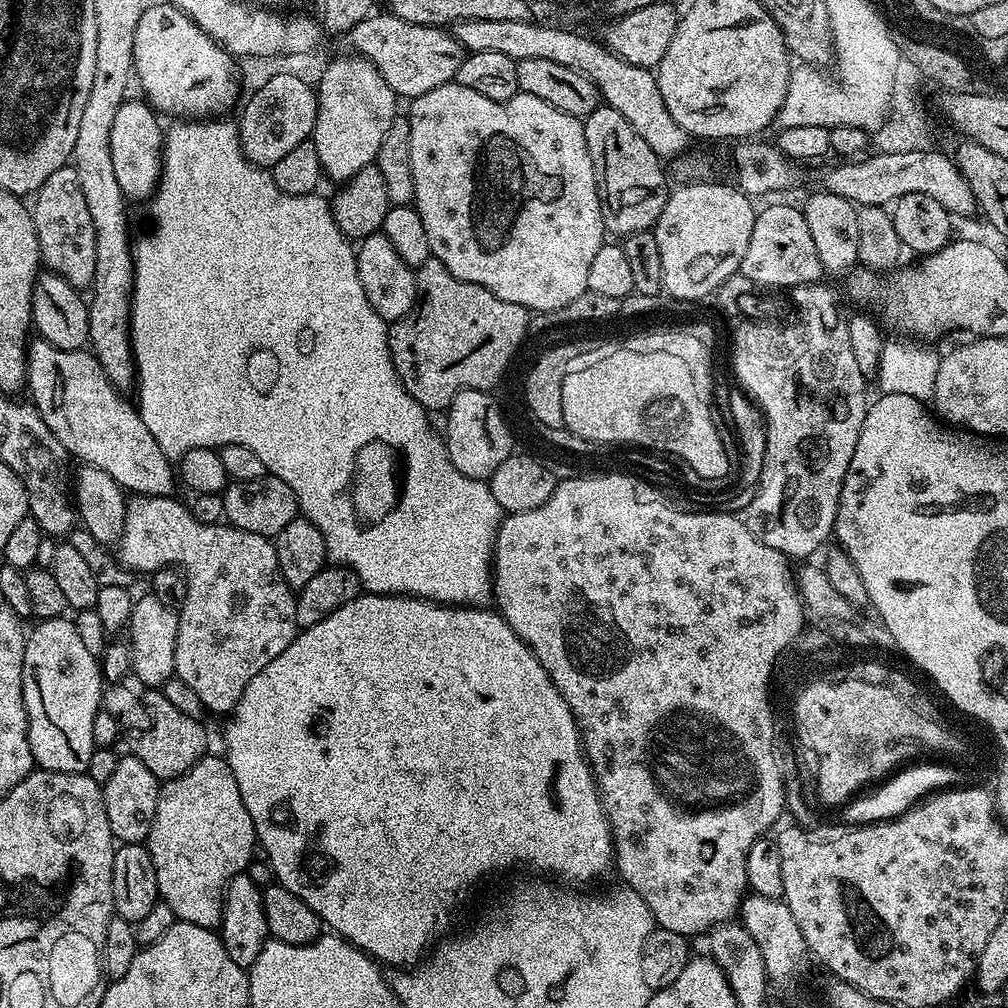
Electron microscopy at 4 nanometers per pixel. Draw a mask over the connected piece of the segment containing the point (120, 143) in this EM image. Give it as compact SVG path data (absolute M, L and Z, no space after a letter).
M125 99L124 104L118 106L114 127L110 130L110 159L114 161L114 174L118 178L118 186L122 186L122 194L132 202L148 202L156 194L160 172L164 168L166 128L160 125L161 117L151 104L143 99L132 99Z

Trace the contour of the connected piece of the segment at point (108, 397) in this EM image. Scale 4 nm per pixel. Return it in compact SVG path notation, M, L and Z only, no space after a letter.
M36 338L28 345L28 379L26 392L29 392L31 403L35 404L42 422L50 426L50 434L62 442L73 461L81 460L81 465L98 470L106 470L114 482L118 482L125 493L138 496L170 496L177 495L178 472L173 461L162 454L158 442L154 442L154 434L146 430L146 422L142 422L137 405L131 399L124 400L125 393L110 382L106 370L97 362L91 351L58 350L50 342Z

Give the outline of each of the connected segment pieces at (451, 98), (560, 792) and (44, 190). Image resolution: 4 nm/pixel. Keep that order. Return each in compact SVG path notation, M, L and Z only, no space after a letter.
M455 82L436 86L432 90L428 90L426 94L413 99L407 106L409 108L406 109L406 115L410 122L410 166L414 170L414 194L416 195L414 207L417 214L422 218L422 226L426 230L426 242L430 242L430 250L432 251L432 255L438 258L438 262L442 262L442 266L446 266L446 270L450 270L450 274L454 274L454 278L458 278L462 282L470 282L471 284L482 286L486 290L490 290L490 294L494 294L506 302L514 302L518 306L529 309L536 314L554 312L558 308L566 308L569 304L577 303L581 299L579 296L582 294L585 295L588 292L590 265L594 263L594 258L598 255L598 250L606 242L604 219L602 218L602 210L600 209L600 195L598 194L596 175L594 174L594 162L590 162L590 150L586 146L586 134L584 133L584 125L581 117L566 114L562 110L550 106L550 102L542 102L542 98L534 98L534 94L526 94L519 91L508 100L495 100L494 98L486 98L482 94L477 94L467 86L462 86Z
M361 594L361 595L360 595L360 596L359 596L359 597L358 597L358 598L354 598L354 599L353 599L353 600L352 600L352 601L350 601L350 603L349 603L349 604L347 604L347 605L346 605L346 606L342 606L342 607L341 607L341 608L339 608L339 609L338 609L338 610L334 610L334 614L330 614L330 615L329 615L329 616L327 616L327 617L326 617L326 618L322 618L322 622L318 622L318 623L317 623L317 624L315 624L315 625L314 625L314 626L310 626L310 627L309 627L309 628L305 628L305 629L303 629L303 630L300 630L300 631L297 631L297 634L296 634L296 638L295 638L295 640L293 640L293 642L292 642L292 644L291 644L291 645L290 645L290 646L286 646L286 650L282 650L282 654L278 654L278 658L274 658L274 662L270 662L270 663L268 663L268 664L267 664L267 666L265 666L265 667L264 667L264 668L263 668L263 669L262 669L262 670L258 670L258 674L254 674L254 678L250 678L250 686L246 686L246 690L242 690L242 698L238 698L238 702L237 702L237 703L236 703L236 706L235 706L235 708L233 708L233 709L232 709L232 711L231 711L231 713L230 713L230 715L229 715L229 716L228 716L228 717L227 717L227 720L228 720L228 725L226 725L226 726L225 726L225 728L224 728L224 748L225 748L225 750L224 750L224 749L223 749L223 751L224 751L224 752L225 752L225 753L226 753L226 759L227 759L227 762L228 762L228 765L229 765L229 766L230 766L230 770L231 770L231 771L232 771L232 773L233 773L233 774L234 774L234 782L238 782L238 794L242 794L242 802L246 802L246 810L250 810L250 818L251 818L251 819L252 819L252 821L253 821L253 822L254 822L254 830L255 830L255 831L256 831L256 838L257 838L257 841L258 841L258 844L259 844L259 847L260 847L260 848L261 848L261 849L262 849L262 848L263 848L263 847L264 847L264 852L265 852L265 854L266 854L266 855L268 855L268 857L266 857L266 860L267 860L267 863L268 863L268 864L269 864L269 865L270 865L270 867L271 867L271 870L272 870L272 874L273 874L273 877L275 877L275 879L276 879L276 880L277 880L277 881L278 881L278 883L280 883L280 885L282 885L282 887L283 887L283 888L285 888L285 889L286 889L286 890L290 890L290 894L298 894L298 898L302 898L302 902L306 902L306 906L310 906L310 910L314 910L314 914L318 914L318 918L319 918L319 919L320 919L320 923L321 923L321 925L324 925L324 926L327 926L327 927L328 927L328 924L329 924L329 926L330 926L330 927L332 927L332 928L329 928L329 929L331 929L331 931L332 931L332 932L333 932L333 933L335 933L335 935L337 935L337 936L342 936L342 937L344 937L344 939L345 939L345 940L347 940L347 941L348 941L348 943L349 943L349 944L352 944L352 945L354 945L354 946L355 946L355 947L356 947L356 948L361 948L361 950L362 950L362 951L364 951L364 953L366 953L366 955L367 955L367 956L370 956L370 957L372 957L372 959L373 959L373 960L375 960L375 961L377 961L377 962L379 962L379 963L380 963L380 964L381 964L381 965L384 965L384 966L387 966L387 964L393 964L393 966L394 966L394 967L393 967L393 969L396 969L396 970L404 970L404 969L407 969L407 968L408 968L408 967L409 967L409 966L415 966L415 965L417 965L417 964L419 964L419 963L421 963L421 961L423 961L423 960L424 960L424 959L425 959L425 956L426 956L426 953L427 953L427 952L428 952L428 951L429 951L429 949L431 949L431 948L432 948L432 947L433 947L433 945L435 945L435 944L436 944L436 943L437 943L437 941L439 941L439 940L440 940L440 939L441 939L441 937L443 937L443 936L444 936L444 935L445 935L445 933L444 933L444 934L443 934L443 932L444 932L444 931L446 931L446 930L447 930L447 928L448 928L448 927L450 927L450 926L451 926L451 924L452 924L452 915L454 915L454 914L455 914L455 912L456 912L456 907L458 907L458 906L459 906L459 904L460 904L460 903L462 903L462 902L463 902L463 900L464 900L464 899L466 899L466 898L467 898L467 896L468 896L468 891L470 891L470 890L471 890L471 888L472 888L472 887L474 887L474 886L475 886L475 884L476 884L476 880L480 880L480 879L482 879L482 878L483 878L483 876L488 876L488 875L490 875L490 874L491 874L491 872L504 872L504 871L506 871L506 870L507 870L507 868L533 868L533 870L534 870L534 871L536 871L536 872L553 872L553 874L554 874L554 875L556 875L556 876L557 876L557 878L556 878L556 877L555 877L555 879L556 879L556 880L557 880L557 881L560 881L560 882L563 882L563 883L564 883L564 884L565 884L565 885L568 885L568 886L576 886L576 885L572 885L572 884L588 884L588 883L590 883L590 882L591 882L591 880L596 880L596 879L598 879L598 878L599 878L599 876L600 876L600 875L602 875L602 874L603 874L603 872L604 872L604 871L606 871L606 870L607 870L607 868L609 868L609 869L611 869L611 868L612 868L612 867L613 867L613 864L614 864L614 849L613 849L613 846L612 846L612 828L611 828L611 827L610 827L610 825L608 825L608 819L607 819L607 818L606 818L606 814L605 814L605 813L604 813L604 803L602 803L602 801L601 801L601 800L600 800L600 790L599 790L599 788L597 788L597 787L596 787L596 777L595 777L595 776L593 776L593 775L592 775L592 765L591 765L591 764L589 764L589 762L588 762L588 757L587 757L587 756L585 756L585 754L584 754L584 743L583 743L583 742L581 742L581 740L580 740L580 731L579 731L579 730L578 730L578 726L577 726L577 725L576 725L576 719L575 719L575 718L574 718L574 714L573 714L573 713L572 713L572 711L571 711L571 710L570 710L570 706L566 706L566 702L565 702L565 701L564 701L564 699L563 699L563 698L562 698L562 694L561 694L561 693L560 693L560 692L559 692L559 691L558 691L558 689L557 689L557 688L556 688L556 687L555 687L555 686L554 686L554 682L553 682L553 681L552 681L552 679L551 679L551 678L550 678L550 674L546 674L546 670L545 670L545 669L544 669L544 667L543 667L543 666L542 666L542 662L538 662L538 658L537 658L537 657L536 657L536 655L535 655L535 654L533 654L533 652L532 652L532 647L530 647L530 646L529 646L529 645L528 645L528 644L527 644L527 643L526 643L526 642L522 642L522 638L518 638L518 634L514 634L514 630L513 630L513 629L512 629L512 628L511 628L511 626L509 626L509 625L508 625L508 623L507 623L507 622L506 622L506 621L504 621L504 617L503 617L503 616L501 616L501 615L500 615L500 613L499 613L499 611L496 611L496 610L493 610L493 609L492 609L492 608L491 608L491 607L488 607L488 606L453 606L453 605L450 605L450 604L433 604L433 603L432 603L432 601L431 601L431 600L420 600L420 599L418 599L418 597L417 597L417 596L374 596L374 595L371 595L371 594Z
M65 166L54 170L46 182L34 193L34 201L30 211L34 230L38 234L38 246L40 247L40 258L43 267L47 271L66 278L70 286L81 290L87 289L94 278L96 263L94 262L94 221L90 218L90 210L86 206L86 197L82 194L82 185L78 183L78 170L71 166Z

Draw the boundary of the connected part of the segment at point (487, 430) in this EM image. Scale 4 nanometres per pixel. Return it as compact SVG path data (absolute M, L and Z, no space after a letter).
M478 388L462 390L452 400L452 405L446 410L446 416L448 416L448 425L445 426L444 432L442 428L442 439L447 447L450 462L466 478L487 481L494 474L494 470L498 470L498 466L502 466L502 462L506 462L506 458L513 455L509 421L504 421L503 410L496 405L495 398L487 391Z

